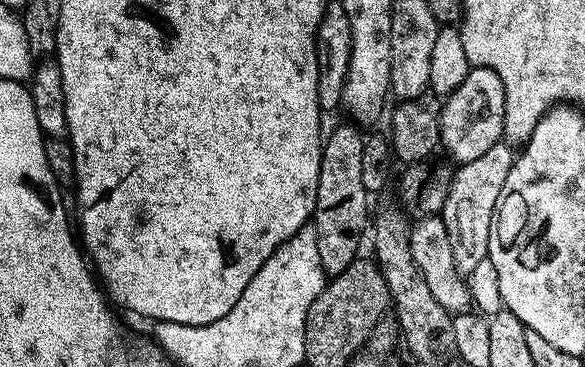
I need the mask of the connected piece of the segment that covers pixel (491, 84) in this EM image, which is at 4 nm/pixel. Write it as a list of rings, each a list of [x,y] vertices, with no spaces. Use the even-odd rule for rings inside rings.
[[[471,68],[468,76],[443,100],[441,144],[460,165],[480,158],[495,143],[503,140],[505,86],[488,68]]]

